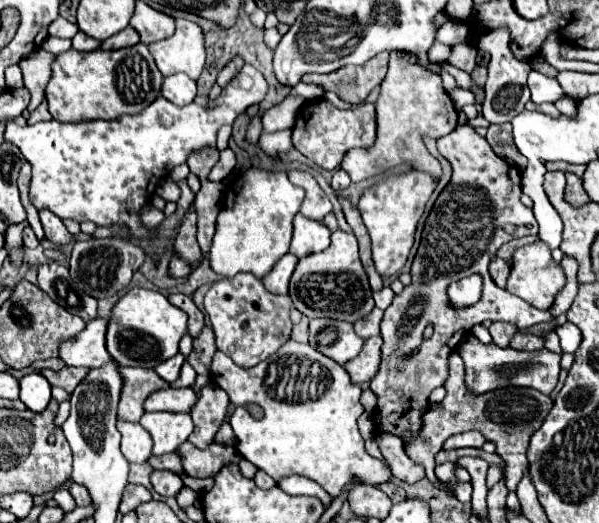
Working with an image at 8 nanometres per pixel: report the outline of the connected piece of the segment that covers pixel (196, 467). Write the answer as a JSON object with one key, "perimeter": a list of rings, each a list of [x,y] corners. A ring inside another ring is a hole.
{"perimeter":[[[184,442],[178,450],[186,474],[194,478],[216,476],[216,472],[224,464],[238,464],[242,458],[234,446],[224,446],[224,444],[210,444],[206,450],[200,450],[190,442]]]}

